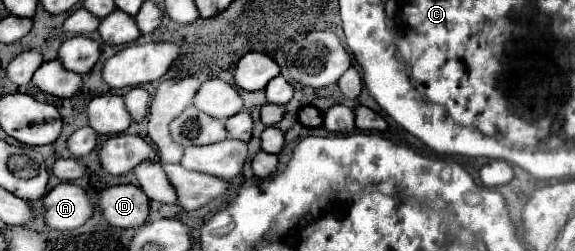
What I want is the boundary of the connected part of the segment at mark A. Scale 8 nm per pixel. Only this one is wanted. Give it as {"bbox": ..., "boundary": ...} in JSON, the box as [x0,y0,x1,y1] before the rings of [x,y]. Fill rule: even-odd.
{"bbox":[41,183,93,231],"boundary":[[[59,183],[41,199],[45,213],[43,223],[53,231],[81,227],[93,213],[87,193],[73,183]]]}

